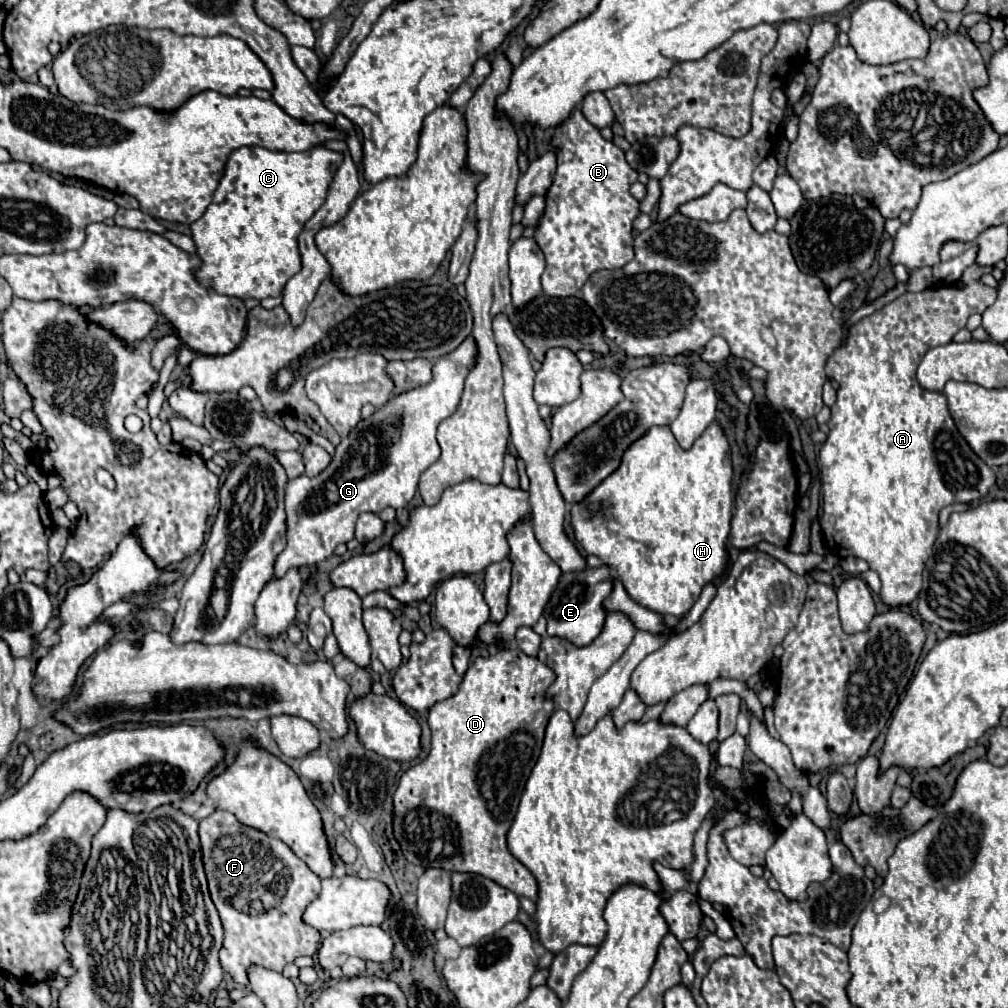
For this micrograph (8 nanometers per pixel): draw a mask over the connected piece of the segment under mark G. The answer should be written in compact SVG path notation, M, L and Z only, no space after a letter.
M467 338L457 350L453 350L447 358L439 358L433 364L433 380L425 386L413 388L409 392L403 392L395 398L391 398L383 408L379 408L369 420L359 422L353 432L341 440L341 444L335 450L333 462L315 478L309 476L299 476L295 480L289 480L287 492L285 492L285 510L287 510L287 548L277 556L275 562L275 578L285 576L285 572L293 566L303 568L303 566L313 566L319 564L321 560L329 558L333 550L349 542L353 538L355 522L359 514L363 512L375 512L379 514L383 508L405 508L419 484L419 476L439 458L441 450L435 440L435 432L441 420L451 416L459 404L461 392L463 392L463 382L469 372L469 368L475 362L475 342L473 338Z

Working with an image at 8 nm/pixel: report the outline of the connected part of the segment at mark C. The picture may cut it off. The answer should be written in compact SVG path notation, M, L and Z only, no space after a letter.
M243 146L235 150L227 160L225 174L217 186L213 202L205 214L191 224L197 254L203 260L203 266L197 270L197 280L203 286L211 286L219 294L241 300L279 296L287 280L301 270L297 238L305 222L325 202L333 172L337 172L341 160L341 152L333 152L325 146L315 146L307 152L271 152L261 146Z

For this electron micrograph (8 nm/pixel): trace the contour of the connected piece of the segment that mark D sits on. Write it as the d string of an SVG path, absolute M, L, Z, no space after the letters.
M519 648L497 650L489 658L477 658L465 672L459 692L429 710L429 728L433 734L431 752L421 764L401 776L393 796L393 830L409 862L421 864L423 868L439 866L449 872L481 874L517 896L537 900L537 880L509 852L507 832L513 824L525 782L539 758L547 720L555 710L553 700L545 696L555 678L555 672L537 660L537 656L527 656Z

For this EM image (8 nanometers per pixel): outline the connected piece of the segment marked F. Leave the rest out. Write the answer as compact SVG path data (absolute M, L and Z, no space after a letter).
M215 810L203 818L199 822L199 836L209 892L225 928L219 960L231 980L247 986L247 970L251 966L283 972L295 958L315 956L321 944L321 932L305 924L303 912L309 900L319 896L321 880L307 864L285 842L241 824L225 810Z

